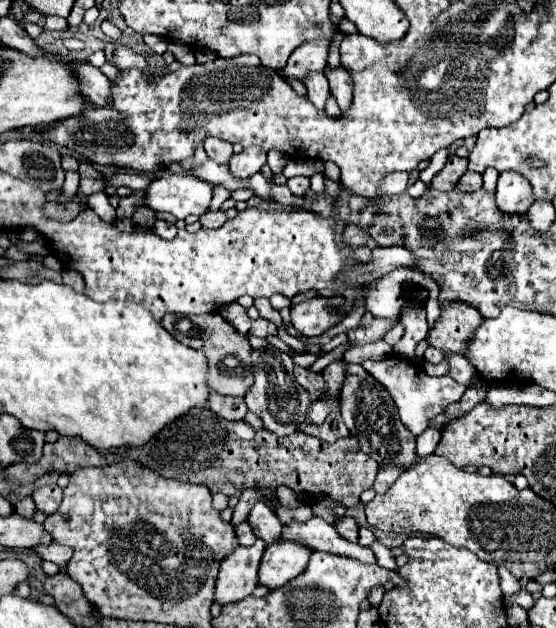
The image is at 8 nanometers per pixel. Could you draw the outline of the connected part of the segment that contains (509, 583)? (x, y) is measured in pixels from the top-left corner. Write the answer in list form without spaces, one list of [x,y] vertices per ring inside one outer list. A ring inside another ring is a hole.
[[[499,567],[499,577],[501,577],[501,589],[503,589],[505,595],[513,595],[513,593],[517,593],[521,589],[519,579],[515,579],[507,569]]]

